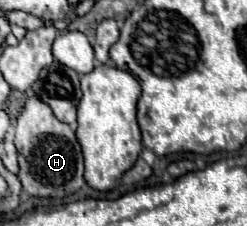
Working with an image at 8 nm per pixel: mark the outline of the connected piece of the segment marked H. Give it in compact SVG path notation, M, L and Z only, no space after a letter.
M30 96L22 114L18 116L16 122L16 150L18 150L18 162L20 162L20 182L22 182L22 190L28 196L38 196L38 198L68 198L74 192L78 192L84 186L84 160L82 160L82 150L80 144L76 140L74 130L60 122L54 112L50 112L48 104L42 104L42 100L38 100L38 96Z

